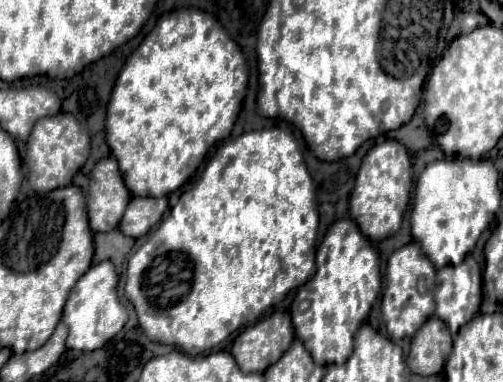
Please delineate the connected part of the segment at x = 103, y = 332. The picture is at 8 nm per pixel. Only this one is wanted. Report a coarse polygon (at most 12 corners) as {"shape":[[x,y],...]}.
{"shape":[[110,261],[72,287],[68,349],[94,351],[128,321]]}

